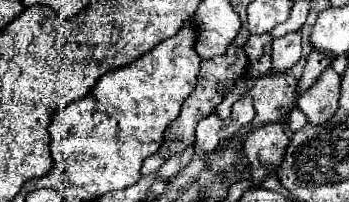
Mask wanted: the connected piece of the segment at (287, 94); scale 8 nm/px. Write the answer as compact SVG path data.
M278 75L278 79L258 77L250 95L254 99L256 117L252 119L252 129L264 127L268 123L280 123L282 117L290 115L298 99L298 79L292 75Z

